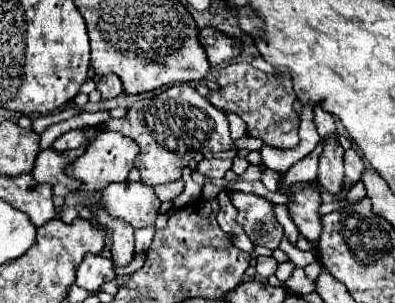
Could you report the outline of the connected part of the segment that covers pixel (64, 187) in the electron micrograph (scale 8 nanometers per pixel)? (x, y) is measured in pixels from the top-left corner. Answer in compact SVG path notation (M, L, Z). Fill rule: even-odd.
M84 146L76 150L68 150L68 154L56 154L52 148L38 154L34 162L34 180L36 182L50 182L56 196L66 196L72 190L78 190L82 182L70 178L66 168L84 154Z

